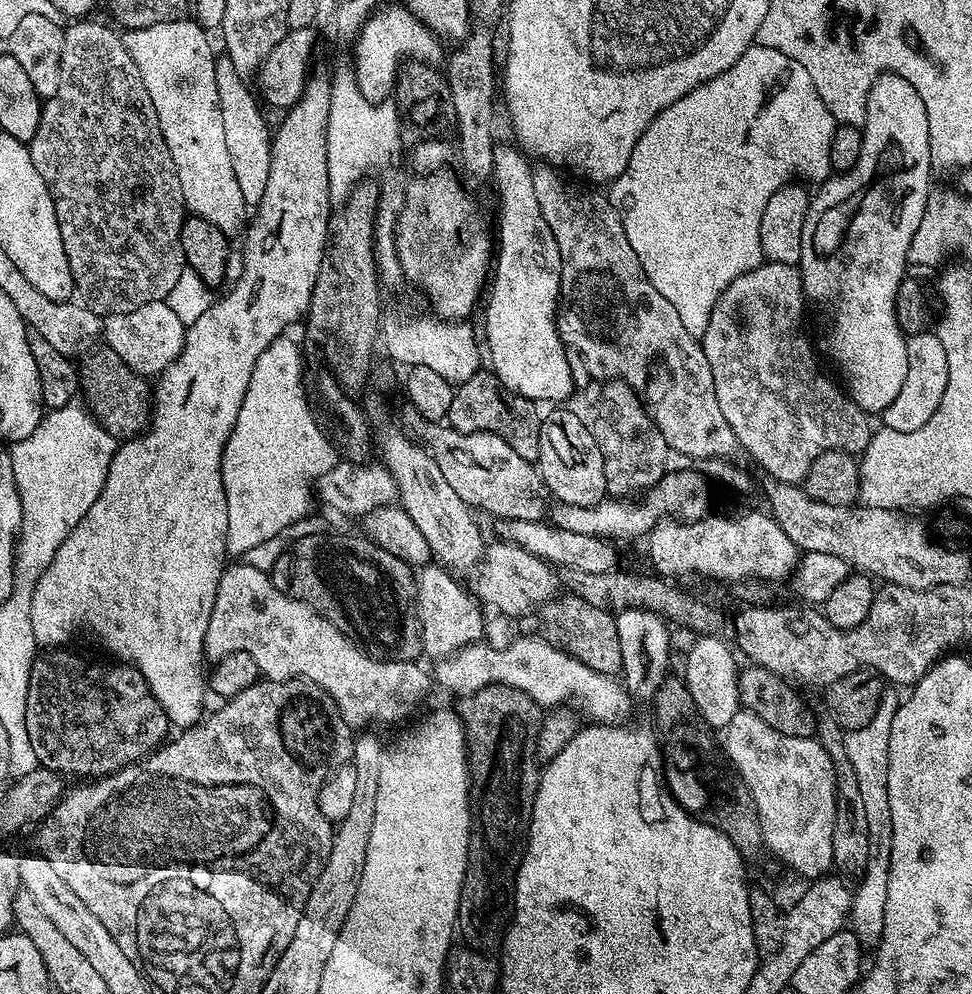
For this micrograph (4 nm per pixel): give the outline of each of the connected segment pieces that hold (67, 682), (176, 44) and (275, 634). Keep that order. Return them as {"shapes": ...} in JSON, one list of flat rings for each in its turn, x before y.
{"shapes":[[[44,650,37,655,36,660,30,666,30,686,26,690,26,730,30,733,30,746,34,746,34,754,38,758,41,768,48,768,52,772,60,773,61,777,88,776,87,778,99,778,111,775,132,763,143,759,151,750,165,743,164,736,170,731,168,716,162,710,158,698,150,690,146,678,134,667,133,664,112,662,116,664,91,664,88,660,79,660,76,656,64,652,68,650]],[[189,18,178,22,162,22,149,28,134,28,125,31,122,39,130,58,134,58,134,66,138,66,138,74,142,74,142,82,146,86,146,94,150,94,150,102,154,102,162,138,170,150,170,158,174,158,174,169,181,182,185,209,191,215,218,226,220,231,232,238,236,231,239,233,245,227,250,208,242,198,242,190,238,190,238,178,234,178,230,153,226,151,226,133,222,126,216,81,217,53,212,52,212,44,207,35,209,33,195,19]],[[238,562,238,564,229,563,227,565,227,567,225,567,224,573,222,574,222,578,218,582,218,594,214,598,214,610,210,614,210,622,206,626,206,638,204,639,205,657,207,657,207,659,209,661,215,662,217,660,221,660,223,656,225,656,226,654,230,654,231,652,245,652,246,654,250,654,250,658,254,658,254,662,258,662,258,666,260,667,261,673,263,673,263,675,265,677,267,677,267,679,269,681,306,679,306,680,310,681,310,683,313,684,314,686,318,686,326,694,330,694,330,698,338,706,338,710,340,711,340,716,342,717,343,720,345,720,348,723,348,725,350,725,350,727,353,730,364,730,364,729,367,729,369,726,376,726,376,725,372,725,372,724,396,724,399,722,399,720,406,719,407,716,410,715,411,712,414,711,415,708,418,707,419,704,422,703,423,700,427,698,428,687,430,687,430,686,433,687,433,684,434,684,434,680,433,680,433,677,430,675,429,669,427,672,427,670,424,669,422,665,420,665,420,662,417,662,416,660,381,660,381,659,365,652,363,647,361,647,361,645,357,644,355,640,351,640,351,638,348,636,343,636,341,634,341,632,339,632,338,629,332,625,332,623,330,623,326,618,322,618,322,614,318,614,310,606,306,606,306,602,298,602,294,598,290,598,289,596,287,596,287,594,285,594,285,592,283,592,282,590,278,590,278,586,274,586,274,582,272,581,271,575,269,575,269,573,267,571,264,571,262,569,255,569,254,566,248,565,245,562]]]}

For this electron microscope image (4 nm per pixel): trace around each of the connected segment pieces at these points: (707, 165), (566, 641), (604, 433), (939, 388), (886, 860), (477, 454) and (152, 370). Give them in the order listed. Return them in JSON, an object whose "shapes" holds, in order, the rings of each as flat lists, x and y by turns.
{"shapes":[[[753,43,730,70,690,90,646,126,626,170,612,181,610,196,646,278,678,310,682,326,692,336,703,336,711,312,726,288,740,275,765,263,760,241,762,210,766,210,774,190,789,183,795,172,805,176,800,177,805,181,815,182,833,175,830,142,836,125,802,62,786,58,782,50]],[[557,594,528,613,527,631,540,640,550,642,550,646,578,658,578,662,590,666,590,670,598,670,598,674,619,677,625,659,622,646,618,646,618,626,615,615,604,608,590,606,590,602,586,602,580,596,567,595]],[[609,380,601,388,604,389,596,400,592,420,590,416,590,427,598,450,602,450,608,496,632,498,647,492,663,478,670,449,648,416,644,403,625,380]],[[925,330,907,337,906,346,906,378,902,381,902,390,898,390,898,398,886,406,882,413,883,427,899,432,918,430,930,422,934,410,938,410,938,402,942,402,942,394,946,394,946,382,950,378,950,362,946,362,946,350,935,331]],[[885,690,882,694,882,698,878,702,878,710,874,714,874,718,870,718,870,722,866,722,866,726,862,726,858,730,853,732,845,731,844,733,844,745,846,746,846,758,850,762,850,766,854,766,854,778,858,778,858,791,862,797,862,807,864,812,864,817,866,818,866,838,870,841,870,858,866,858,866,870,863,876,859,877,858,883,860,885,855,885,854,891,852,893,852,910,850,913,850,929,853,934,857,936,858,942,865,949,872,950,875,949,876,945,879,944,882,938,882,926,886,926,886,886,890,883,890,854,894,850,894,818,890,818,890,790,888,789,888,763,890,762,890,726,894,723,894,714,900,708,902,703,901,697,895,696,895,691]],[[410,406,405,407,401,418,403,427,423,446,438,464,446,482,454,489,454,494,473,510,481,508,489,512,496,520,544,520,550,508,550,493,544,486,544,480,531,460,521,458,502,438,489,432,459,432,445,423,426,420]],[[162,300,146,302,146,306,138,306,138,310,130,310,126,314,114,314,103,317,102,340,130,370,145,378,159,377,178,358,184,345,186,326,170,310,170,306]]]}

